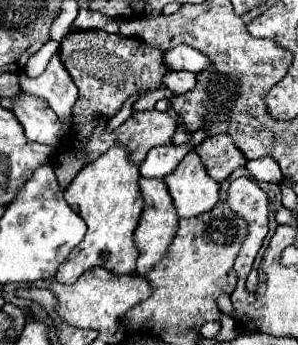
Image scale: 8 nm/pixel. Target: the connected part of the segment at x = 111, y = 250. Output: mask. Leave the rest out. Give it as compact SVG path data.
M113 144L95 162L87 164L65 190L69 206L85 220L87 234L79 246L71 250L67 260L59 266L57 282L73 284L85 270L101 266L117 274L133 274L139 258L133 234L143 212L143 196L139 190L139 164L129 160L129 152L123 146Z

